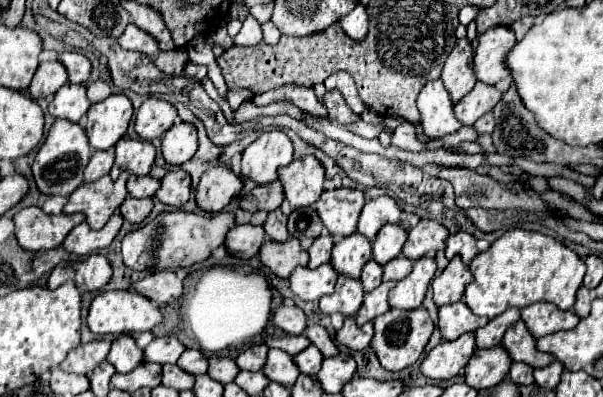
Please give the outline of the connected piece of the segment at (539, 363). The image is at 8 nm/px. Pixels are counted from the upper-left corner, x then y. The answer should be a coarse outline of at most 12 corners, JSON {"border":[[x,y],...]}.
{"border":[[522,319],[504,333],[512,361],[546,367],[552,353],[536,349]]}

